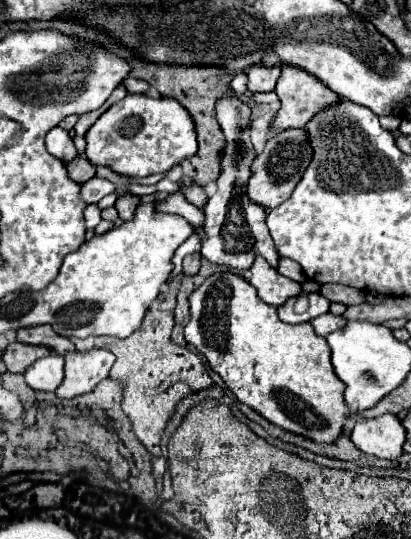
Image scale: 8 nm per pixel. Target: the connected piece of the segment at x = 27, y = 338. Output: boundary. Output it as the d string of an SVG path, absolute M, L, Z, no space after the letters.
M50 324L44 326L26 326L26 328L18 328L16 330L16 340L22 344L42 344L48 348L54 348L58 354L64 354L68 350L74 350L74 344L64 338L58 336Z

